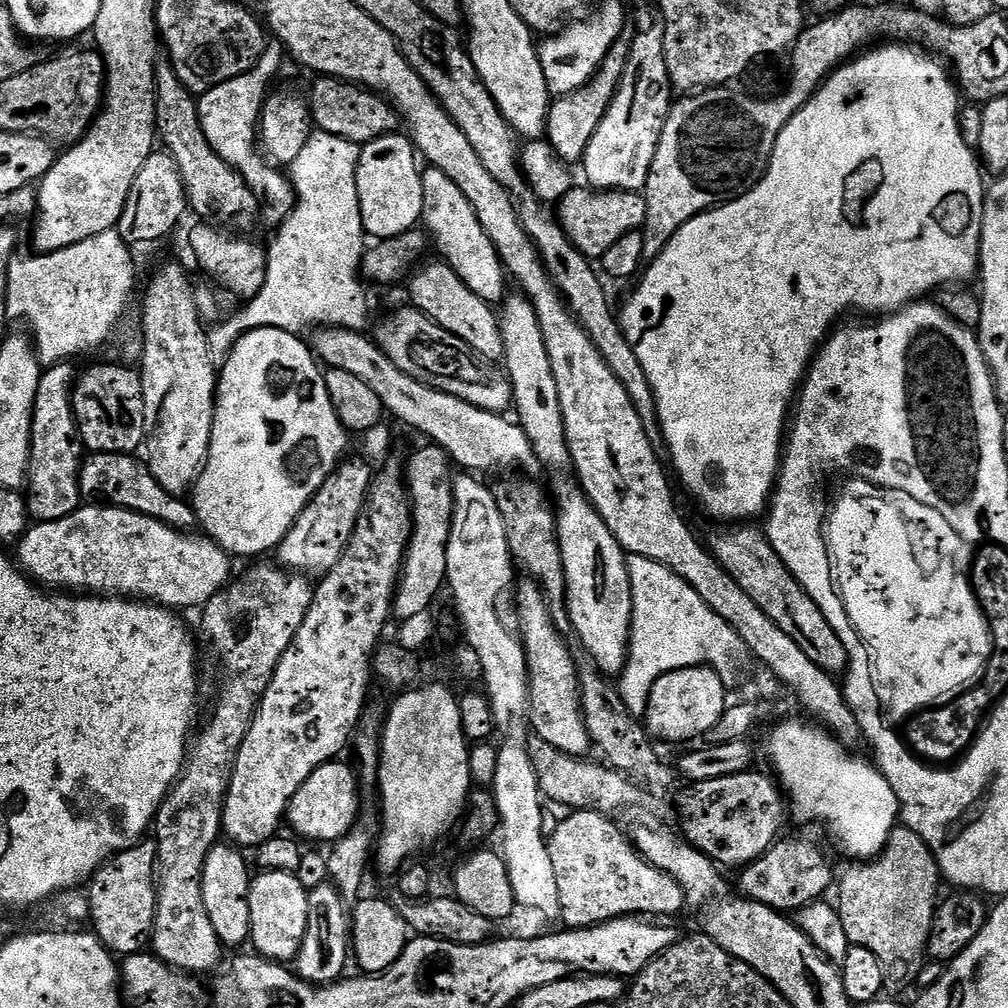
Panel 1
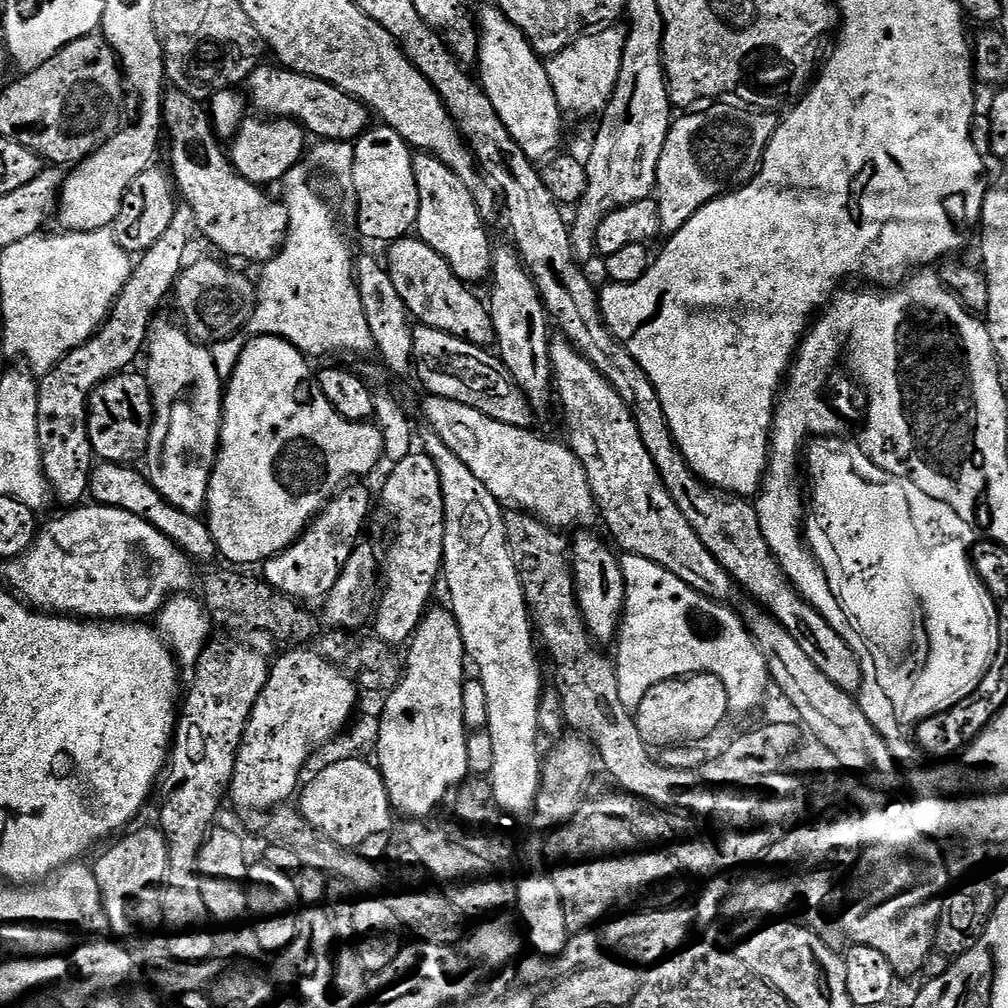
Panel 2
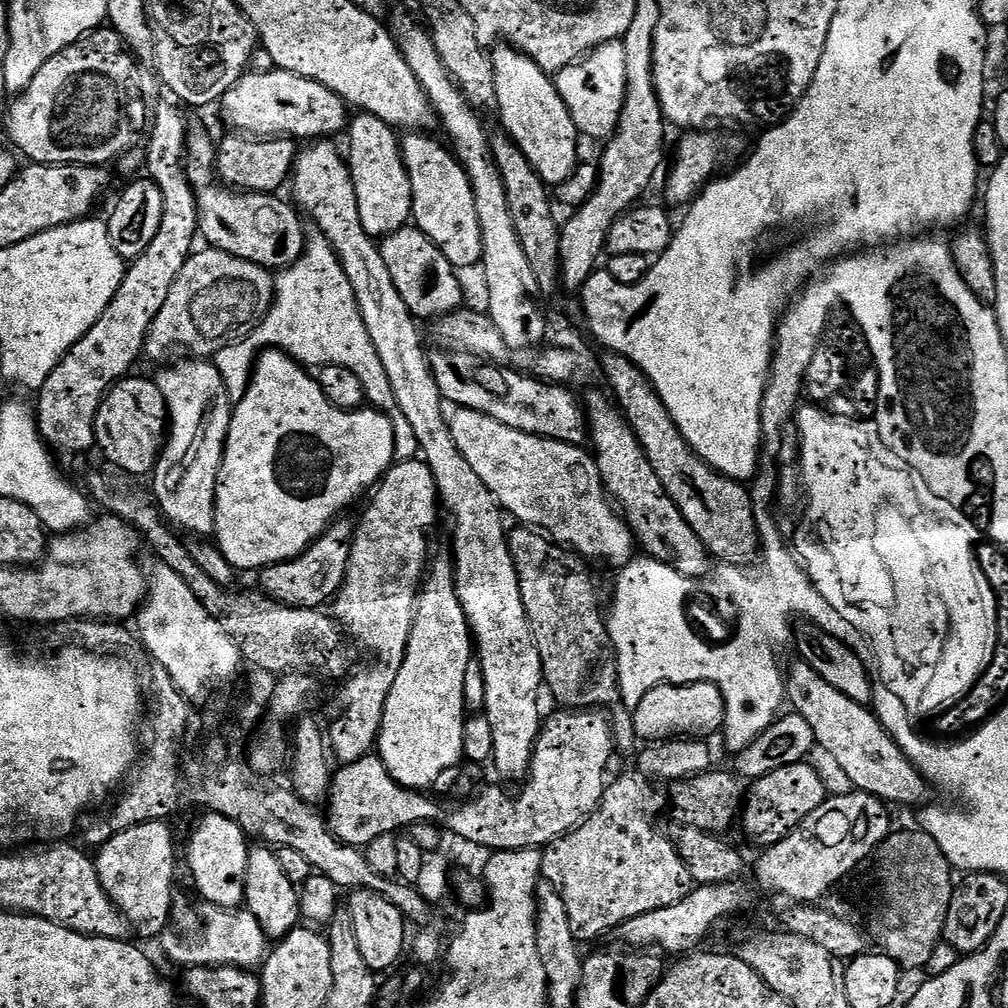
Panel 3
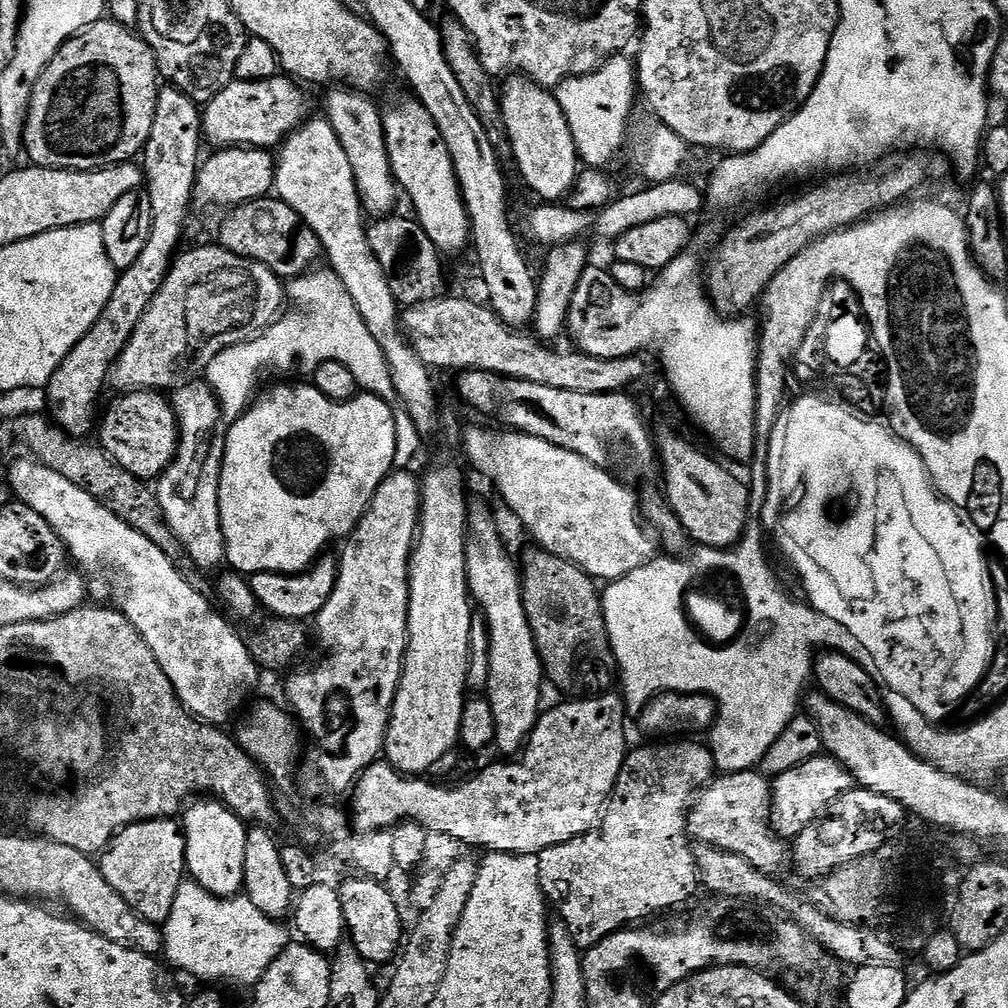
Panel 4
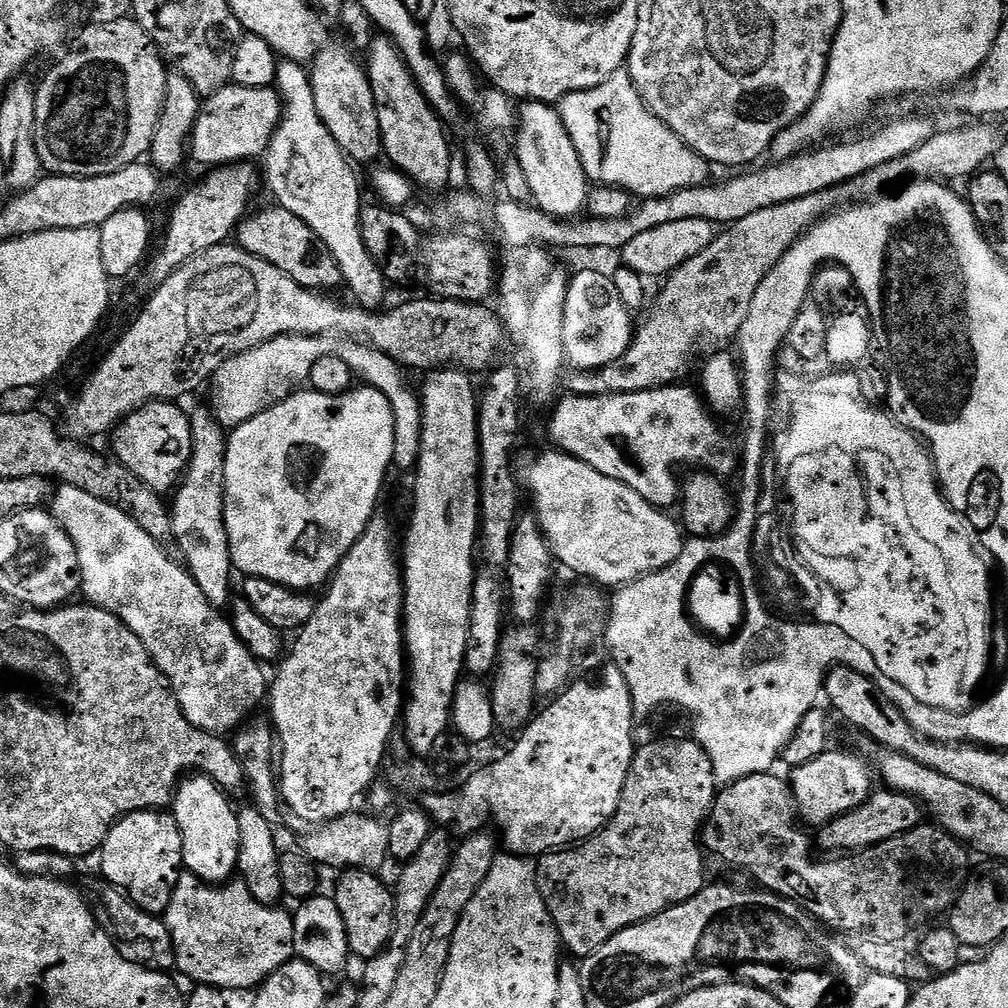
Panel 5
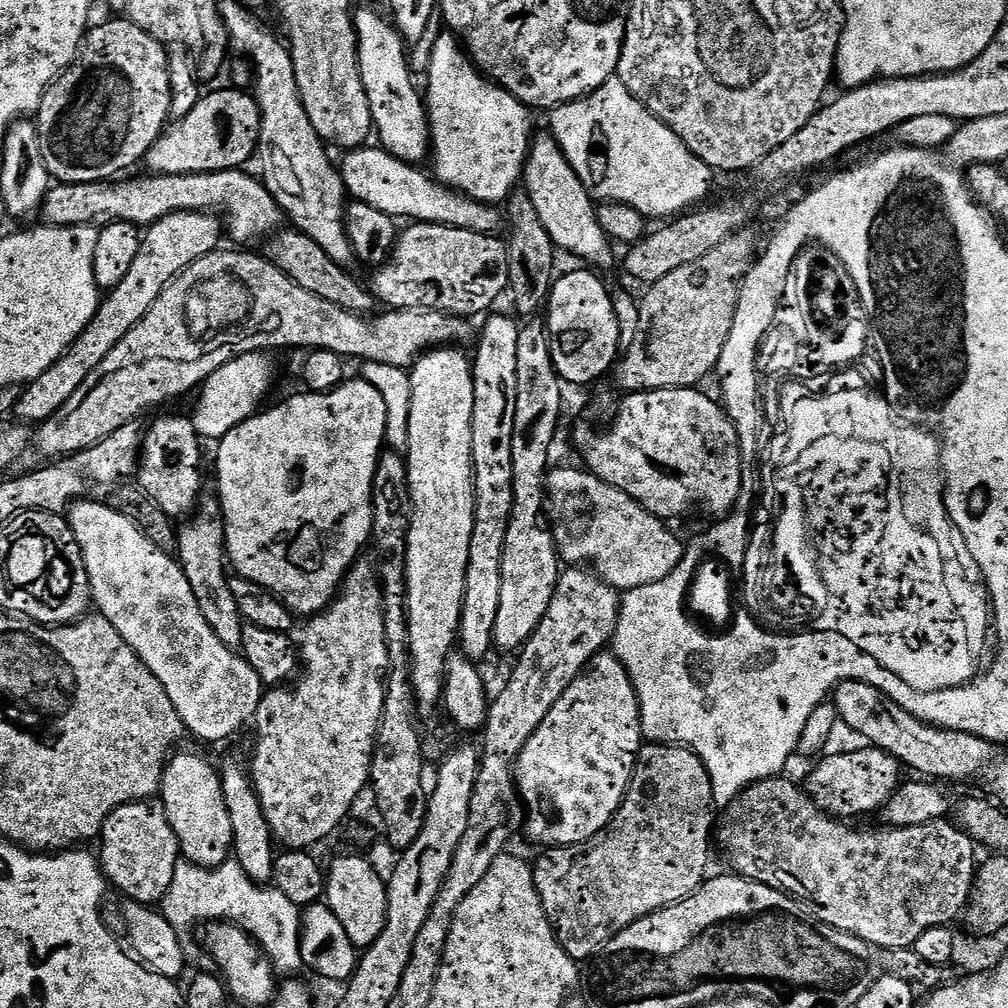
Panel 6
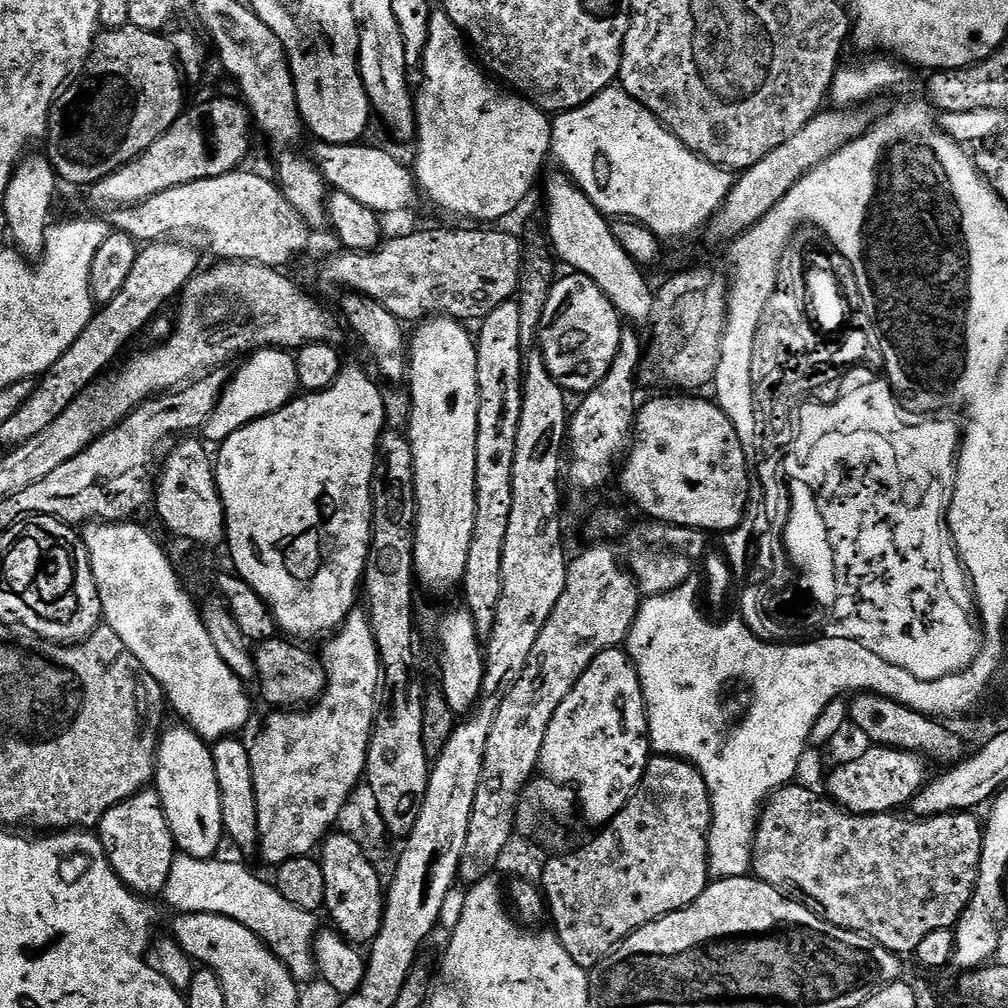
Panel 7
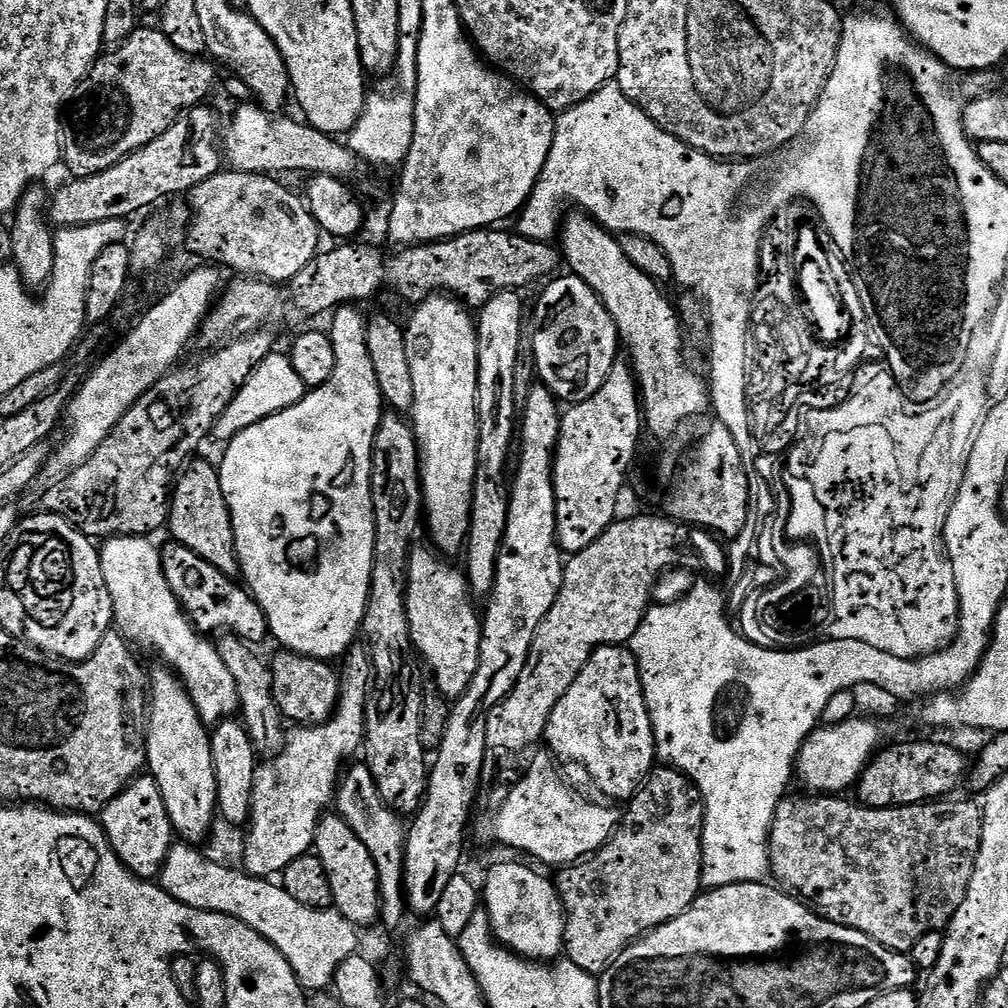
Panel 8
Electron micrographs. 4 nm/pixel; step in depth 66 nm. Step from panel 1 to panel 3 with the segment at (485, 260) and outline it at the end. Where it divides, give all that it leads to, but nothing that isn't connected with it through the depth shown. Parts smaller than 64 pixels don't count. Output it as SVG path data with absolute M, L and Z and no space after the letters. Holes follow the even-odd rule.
M414 132L405 135L400 142L400 153L406 170L412 176L412 220L415 227L422 229L442 250L442 254L457 270L468 268L471 264L479 265L482 260L482 230L478 226L478 210L474 206L474 190L466 170L455 155L443 143L435 140L435 135Z

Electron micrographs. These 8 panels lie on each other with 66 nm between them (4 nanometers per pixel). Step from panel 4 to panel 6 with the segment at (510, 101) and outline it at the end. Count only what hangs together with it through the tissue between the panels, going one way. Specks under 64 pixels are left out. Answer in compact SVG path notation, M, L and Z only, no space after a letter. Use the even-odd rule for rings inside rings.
M537 135L533 139L532 149L528 152L528 163L524 166L522 184L528 190L542 226L549 232L557 249L565 248L570 255L585 260L588 263L585 265L595 266L597 269L611 266L613 245L596 217L594 197L578 178L574 166L570 166L555 136Z

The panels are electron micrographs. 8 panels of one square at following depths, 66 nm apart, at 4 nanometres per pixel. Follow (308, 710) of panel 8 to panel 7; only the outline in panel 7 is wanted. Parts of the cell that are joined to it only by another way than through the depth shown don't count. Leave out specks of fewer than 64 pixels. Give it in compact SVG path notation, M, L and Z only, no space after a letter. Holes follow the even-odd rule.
M273 638L259 641L254 648L260 692L265 702L273 704L271 707L276 710L300 710L315 704L328 681L323 659L319 655L311 656L296 644L299 643L288 638Z

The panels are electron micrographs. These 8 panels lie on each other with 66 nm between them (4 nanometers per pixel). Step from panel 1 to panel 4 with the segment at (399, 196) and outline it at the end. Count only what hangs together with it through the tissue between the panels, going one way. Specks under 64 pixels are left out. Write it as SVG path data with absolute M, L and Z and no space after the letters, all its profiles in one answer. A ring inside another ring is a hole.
M340 86L328 96L324 108L326 119L332 125L334 134L338 134L338 142L342 142L342 150L346 150L346 158L350 158L350 170L354 170L354 178L360 195L360 207L372 218L387 218L393 215L396 204L398 185L396 176L386 150L386 134L381 109L371 95L347 87Z

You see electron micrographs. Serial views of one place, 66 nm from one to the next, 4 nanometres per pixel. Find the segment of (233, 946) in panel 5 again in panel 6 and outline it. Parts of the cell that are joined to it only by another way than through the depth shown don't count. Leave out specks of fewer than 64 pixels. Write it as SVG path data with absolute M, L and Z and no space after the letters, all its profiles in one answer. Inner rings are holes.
M181 859L174 870L174 882L170 882L170 890L166 890L164 895L162 911L166 922L170 922L170 926L181 934L187 934L196 923L199 925L201 922L237 924L256 941L281 977L295 977L299 973L296 971L304 968L300 949L302 910L275 886L254 883L240 864L229 862L210 869Z

